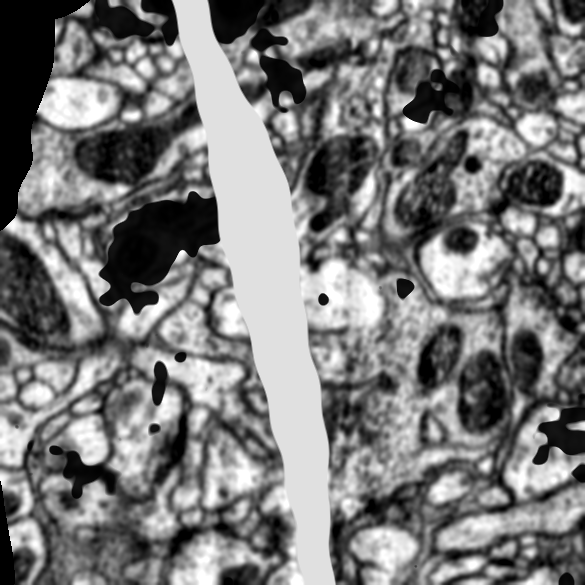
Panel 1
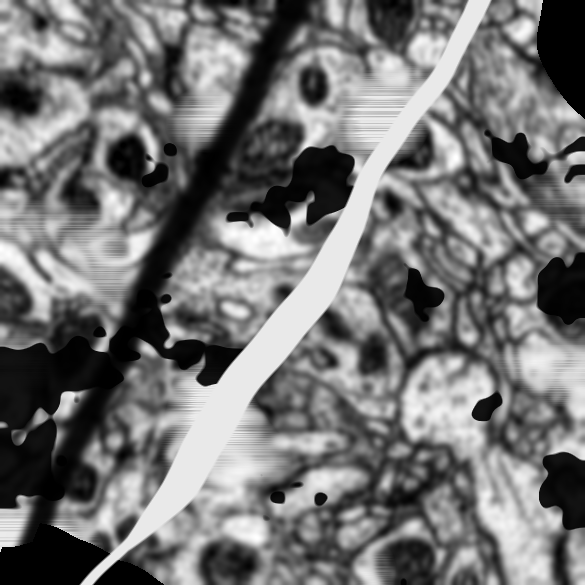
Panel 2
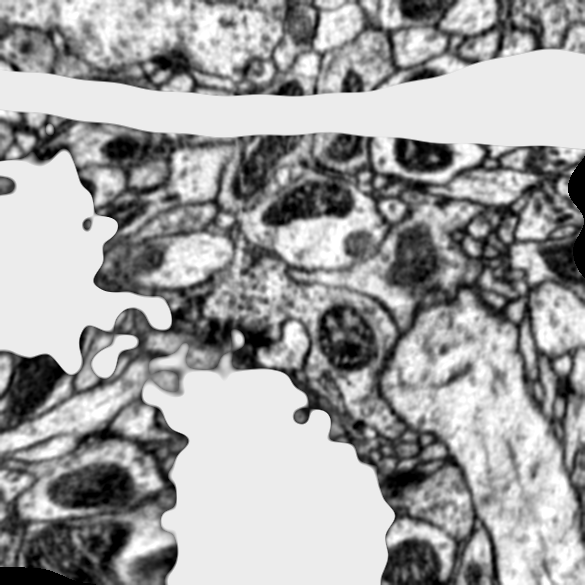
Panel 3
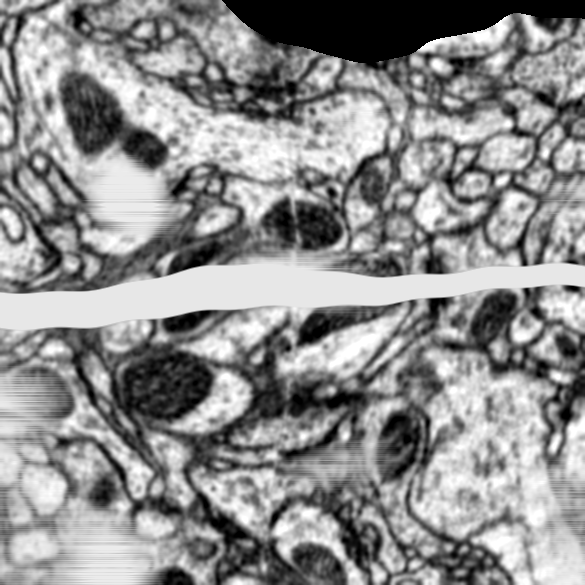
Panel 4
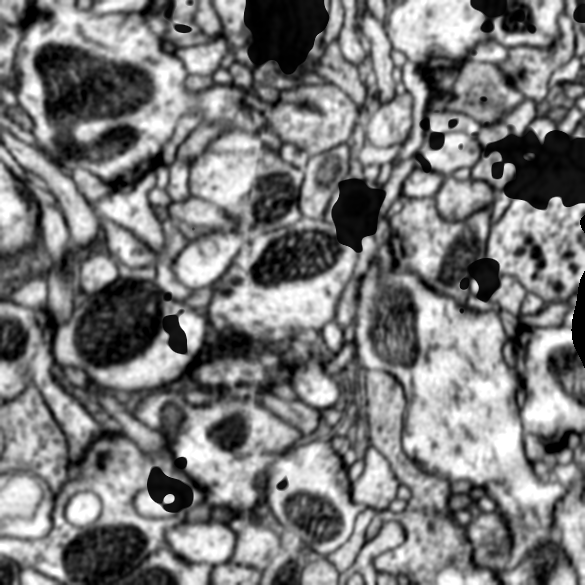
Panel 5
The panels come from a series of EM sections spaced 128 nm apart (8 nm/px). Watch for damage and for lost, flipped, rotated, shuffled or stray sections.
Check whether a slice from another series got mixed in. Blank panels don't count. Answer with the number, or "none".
none

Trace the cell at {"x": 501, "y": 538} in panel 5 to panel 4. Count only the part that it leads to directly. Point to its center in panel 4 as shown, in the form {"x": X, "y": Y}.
{"x": 493, "y": 579}

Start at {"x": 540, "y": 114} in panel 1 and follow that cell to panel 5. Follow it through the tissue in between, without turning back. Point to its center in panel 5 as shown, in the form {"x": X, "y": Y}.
{"x": 422, "y": 184}

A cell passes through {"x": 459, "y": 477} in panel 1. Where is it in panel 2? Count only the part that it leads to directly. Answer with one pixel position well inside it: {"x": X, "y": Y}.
{"x": 313, "y": 444}

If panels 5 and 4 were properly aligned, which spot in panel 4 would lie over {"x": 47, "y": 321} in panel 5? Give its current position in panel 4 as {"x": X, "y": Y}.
{"x": 79, "y": 381}

